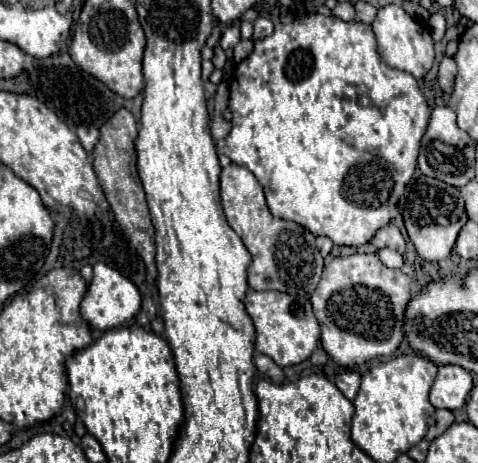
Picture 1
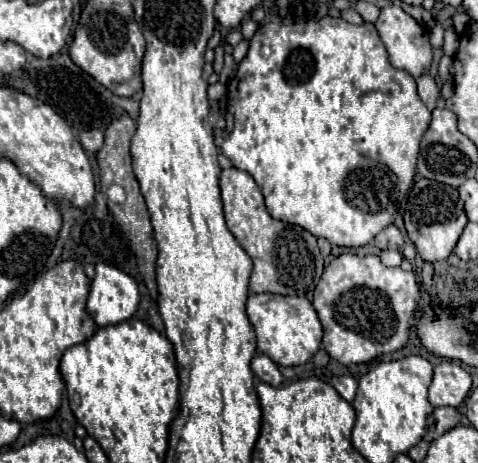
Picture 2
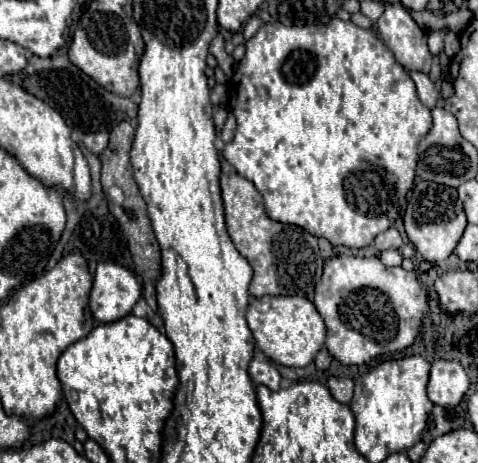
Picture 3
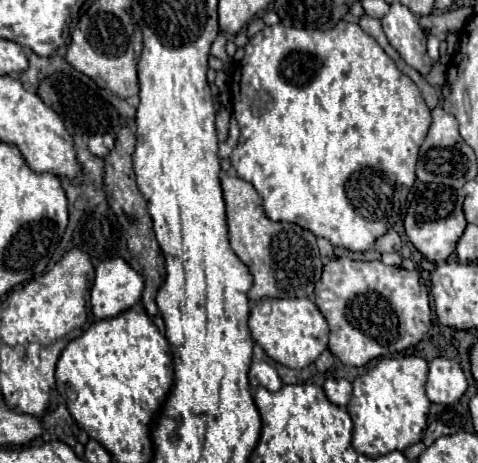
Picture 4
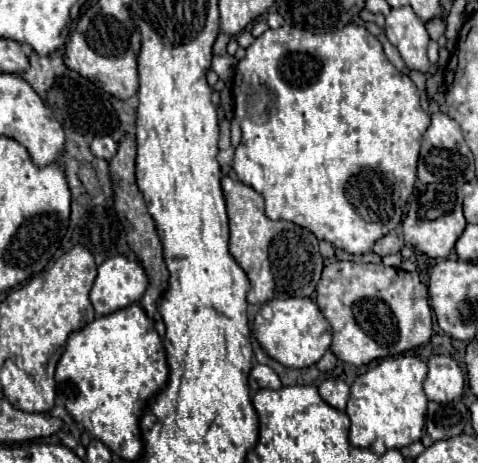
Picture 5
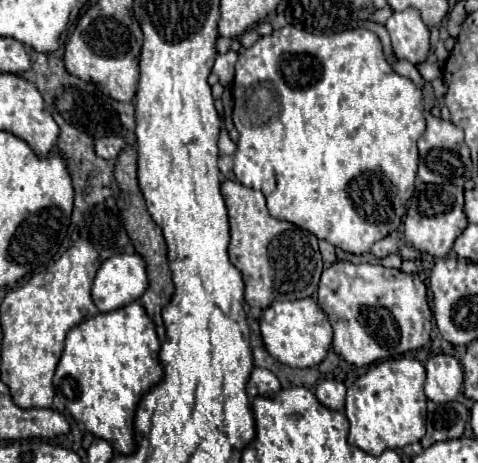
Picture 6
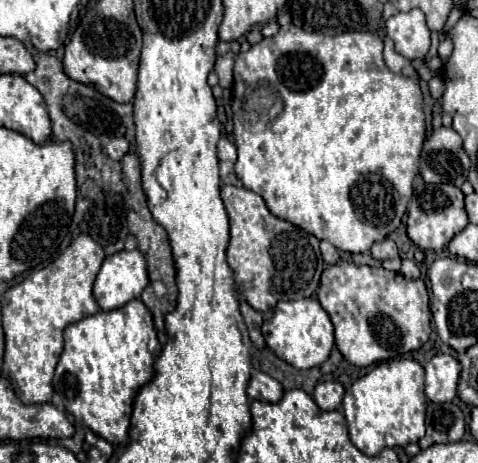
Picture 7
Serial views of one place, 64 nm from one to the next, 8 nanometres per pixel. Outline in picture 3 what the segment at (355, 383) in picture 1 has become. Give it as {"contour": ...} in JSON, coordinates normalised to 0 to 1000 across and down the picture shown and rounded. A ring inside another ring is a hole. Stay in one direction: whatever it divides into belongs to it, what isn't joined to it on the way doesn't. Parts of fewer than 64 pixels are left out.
{"contour":[[[690,816],[686,821],[686,838],[695,847],[695,855],[703,864],[711,864],[715,873],[728,873],[736,864],[736,847],[741,847],[741,825],[732,816]]]}

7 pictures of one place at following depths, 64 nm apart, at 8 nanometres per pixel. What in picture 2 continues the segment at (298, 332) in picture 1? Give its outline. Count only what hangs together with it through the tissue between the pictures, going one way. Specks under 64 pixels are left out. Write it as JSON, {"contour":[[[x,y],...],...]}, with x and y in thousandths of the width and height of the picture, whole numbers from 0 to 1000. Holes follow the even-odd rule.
{"contour":[[[523,635],[515,652],[519,687],[536,713],[540,760],[569,773],[582,790],[640,786],[674,739],[674,700],[644,644],[590,635]]]}

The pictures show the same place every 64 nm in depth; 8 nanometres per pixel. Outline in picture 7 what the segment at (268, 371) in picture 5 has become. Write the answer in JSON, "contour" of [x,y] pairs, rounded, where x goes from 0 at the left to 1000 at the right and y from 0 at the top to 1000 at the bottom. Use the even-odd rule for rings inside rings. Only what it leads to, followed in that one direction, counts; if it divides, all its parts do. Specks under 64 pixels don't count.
{"contour":[[[536,803],[523,816],[519,829],[519,860],[523,864],[552,864],[552,868],[577,868],[590,855],[590,834],[582,821],[561,812],[556,803]]]}

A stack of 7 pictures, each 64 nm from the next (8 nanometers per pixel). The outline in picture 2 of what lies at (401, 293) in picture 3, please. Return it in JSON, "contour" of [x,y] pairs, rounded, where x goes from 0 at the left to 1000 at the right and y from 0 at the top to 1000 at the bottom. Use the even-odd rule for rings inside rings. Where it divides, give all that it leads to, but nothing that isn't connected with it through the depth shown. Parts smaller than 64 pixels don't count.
{"contour":[[[715,549],[678,579],[669,613],[661,613],[653,657],[674,695],[678,708],[674,743],[690,773],[711,786],[757,786],[782,778],[795,765],[828,760],[854,739],[858,691],[879,657],[879,622],[866,587],[845,587],[841,579],[812,579],[782,549],[770,553]]]}

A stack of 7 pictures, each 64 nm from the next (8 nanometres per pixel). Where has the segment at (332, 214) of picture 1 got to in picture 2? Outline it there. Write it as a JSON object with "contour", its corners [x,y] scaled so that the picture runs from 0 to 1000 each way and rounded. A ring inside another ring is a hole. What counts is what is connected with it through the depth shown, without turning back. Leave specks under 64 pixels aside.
{"contour":[[[682,35],[674,43],[644,43],[628,52],[552,52],[523,86],[523,108],[515,125],[498,138],[494,151],[494,177],[477,181],[477,242],[490,242],[490,276],[485,285],[464,302],[460,328],[481,341],[481,350],[527,376],[536,397],[544,402],[552,428],[556,428],[556,449],[569,471],[623,484],[661,514],[686,514],[690,527],[703,531],[766,531],[782,518],[791,501],[799,501],[808,488],[824,479],[833,467],[833,423],[837,415],[849,415],[862,402],[862,384],[870,376],[870,341],[874,341],[874,311],[883,289],[891,285],[900,268],[900,238],[887,229],[870,199],[870,173],[845,156],[824,147],[812,134],[812,117],[803,95],[795,91],[795,78],[782,60],[782,52],[753,52],[741,56],[715,39],[695,39]]]}

